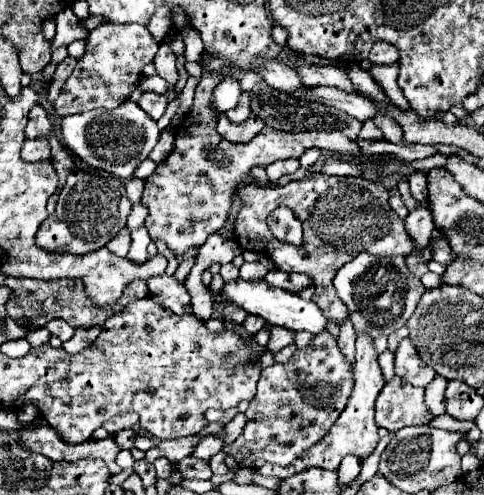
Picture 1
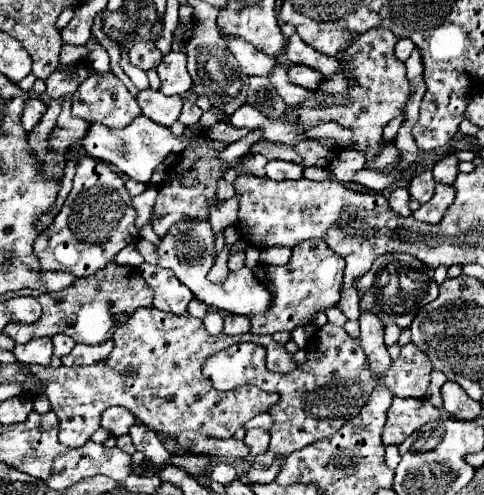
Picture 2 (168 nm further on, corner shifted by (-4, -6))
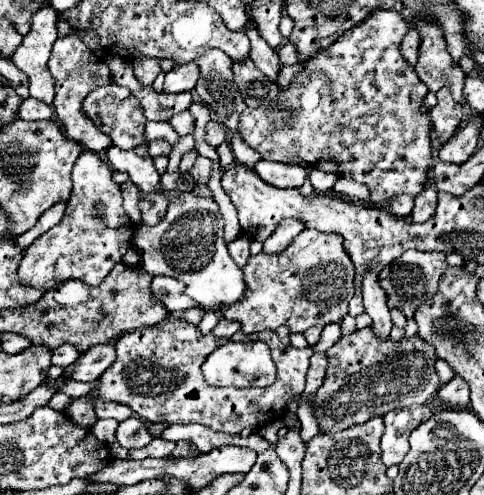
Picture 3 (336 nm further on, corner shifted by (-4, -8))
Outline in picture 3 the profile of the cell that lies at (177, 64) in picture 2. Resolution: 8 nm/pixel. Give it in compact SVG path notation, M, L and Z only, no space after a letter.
M194 62L186 64L176 64L170 72L166 72L164 80L164 92L166 94L180 94L180 92L190 92L196 86L200 72Z

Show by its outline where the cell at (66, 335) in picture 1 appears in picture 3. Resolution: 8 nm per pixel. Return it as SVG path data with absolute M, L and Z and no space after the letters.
M64 344L64 346L52 350L52 364L56 364L56 366L66 368L66 366L74 364L76 358L78 358L78 350L72 344Z

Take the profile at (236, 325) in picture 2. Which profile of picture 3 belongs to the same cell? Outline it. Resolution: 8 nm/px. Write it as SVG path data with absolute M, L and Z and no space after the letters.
M222 318L222 320L218 322L218 326L212 330L212 334L218 336L218 338L230 338L230 336L236 334L240 328L242 328L240 322L234 322L234 320L226 320L226 318Z

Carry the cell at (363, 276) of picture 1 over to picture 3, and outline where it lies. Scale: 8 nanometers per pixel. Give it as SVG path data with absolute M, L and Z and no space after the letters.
M420 250L404 252L400 258L396 258L378 274L380 288L386 292L388 298L388 308L398 308L404 312L406 318L412 318L416 308L436 294L438 280L446 268L448 264L444 252L420 252Z

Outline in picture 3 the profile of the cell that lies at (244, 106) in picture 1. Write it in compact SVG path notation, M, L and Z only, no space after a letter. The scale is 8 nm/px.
M376 10L372 12L372 16L368 16L368 20L356 24L354 28L350 28L348 32L344 32L332 46L328 46L324 52L318 52L314 58L310 58L306 64L304 64L304 70L296 76L296 80L292 82L292 88L288 90L280 90L280 98L278 102L272 106L272 108L246 108L242 114L240 114L240 120L238 120L238 132L242 136L242 140L252 146L256 152L262 154L264 160L272 160L272 162L292 162L294 158L300 158L304 160L308 166L314 166L314 168L320 168L324 172L332 172L332 174L338 174L338 176L344 176L344 178L354 178L356 182L362 182L370 188L372 196L372 204L376 206L382 206L386 200L390 200L392 196L396 194L410 194L410 196L416 196L418 192L422 192L422 188L426 186L426 172L428 172L428 166L432 164L432 150L430 150L430 120L426 116L426 110L422 110L422 100L428 92L426 84L416 76L414 68L400 56L400 40L404 38L404 34L408 32L408 24L404 24L404 20L400 20L398 12L392 12L392 10Z

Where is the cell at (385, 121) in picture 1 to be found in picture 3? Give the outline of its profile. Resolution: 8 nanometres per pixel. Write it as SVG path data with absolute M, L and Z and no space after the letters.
M286 42L278 48L278 56L282 60L282 64L300 64L300 56L298 56L298 50L294 48L292 42Z

